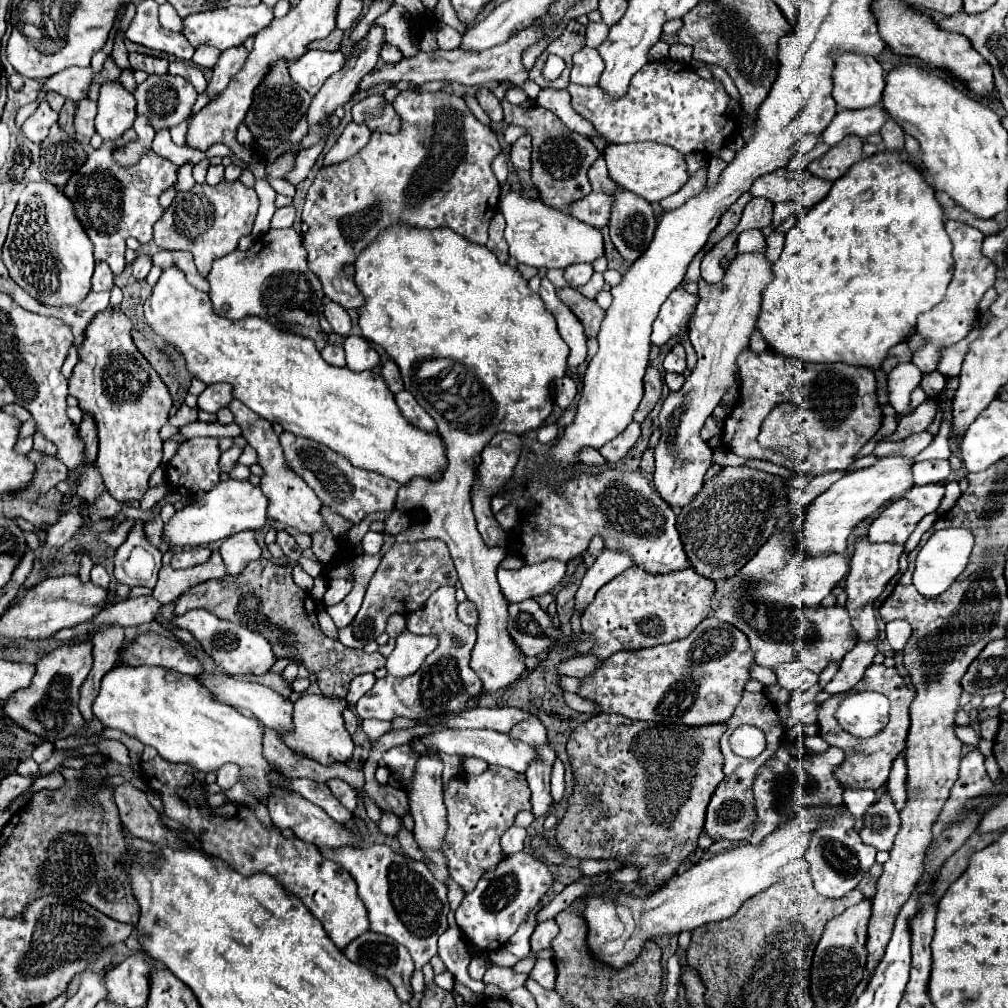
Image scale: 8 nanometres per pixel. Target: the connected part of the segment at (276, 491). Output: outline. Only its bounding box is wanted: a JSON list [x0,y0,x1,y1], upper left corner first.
[229,399,325,535]

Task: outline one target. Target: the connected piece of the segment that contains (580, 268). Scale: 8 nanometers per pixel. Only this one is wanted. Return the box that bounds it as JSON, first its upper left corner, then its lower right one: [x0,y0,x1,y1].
[563,263,593,287]

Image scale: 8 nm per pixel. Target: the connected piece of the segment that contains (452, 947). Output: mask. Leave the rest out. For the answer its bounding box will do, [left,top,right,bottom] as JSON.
[439,925,485,995]

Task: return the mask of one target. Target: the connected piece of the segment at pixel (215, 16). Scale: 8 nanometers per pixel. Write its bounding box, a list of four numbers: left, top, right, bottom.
[183,3,273,51]

